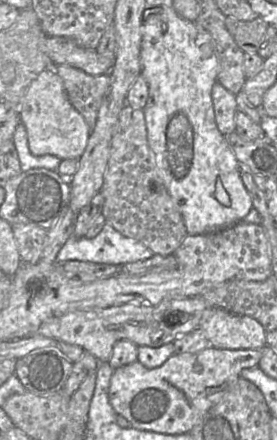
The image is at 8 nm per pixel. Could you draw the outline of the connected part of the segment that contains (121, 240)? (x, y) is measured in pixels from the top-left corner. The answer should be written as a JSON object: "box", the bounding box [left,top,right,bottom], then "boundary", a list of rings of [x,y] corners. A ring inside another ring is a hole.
{"box":[56,224,155,265],"boundary":[[[110,224],[94,238],[72,235],[56,256],[56,263],[84,261],[98,264],[126,265],[150,259],[155,254],[142,243],[123,236]]]}

